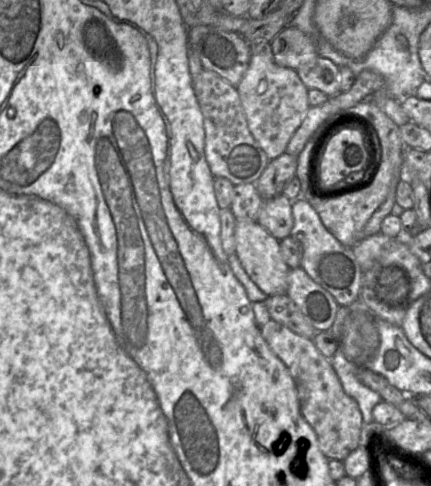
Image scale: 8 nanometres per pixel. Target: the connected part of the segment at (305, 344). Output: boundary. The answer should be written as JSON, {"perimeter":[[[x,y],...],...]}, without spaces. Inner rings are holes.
{"perimeter":[[[272,319],[264,324],[260,331],[272,352],[288,368],[296,385],[302,416],[315,431],[321,452],[329,460],[343,461],[360,444],[363,418],[358,403],[345,393],[330,360],[320,353],[313,339],[298,335]]]}

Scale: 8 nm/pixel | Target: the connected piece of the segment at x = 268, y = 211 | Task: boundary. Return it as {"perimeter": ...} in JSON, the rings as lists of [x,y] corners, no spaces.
{"perimeter":[[[280,194],[264,200],[259,212],[257,222],[279,241],[291,234],[294,224],[292,202],[284,194]]]}

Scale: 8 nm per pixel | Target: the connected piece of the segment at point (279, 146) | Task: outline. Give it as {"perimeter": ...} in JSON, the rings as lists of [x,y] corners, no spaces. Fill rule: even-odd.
{"perimeter":[[[248,42],[251,58],[237,91],[246,115],[248,128],[269,160],[286,153],[287,145],[300,127],[308,109],[308,88],[294,69],[275,62],[271,42]]]}

